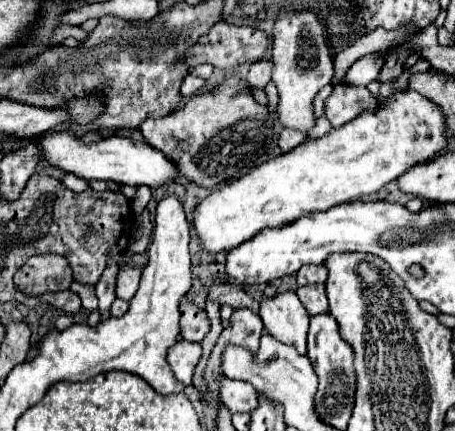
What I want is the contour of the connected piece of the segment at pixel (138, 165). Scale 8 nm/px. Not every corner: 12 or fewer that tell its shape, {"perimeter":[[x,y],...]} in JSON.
{"perimeter":[[71,130],[39,136],[43,160],[87,180],[161,188],[183,176],[159,148]]}

